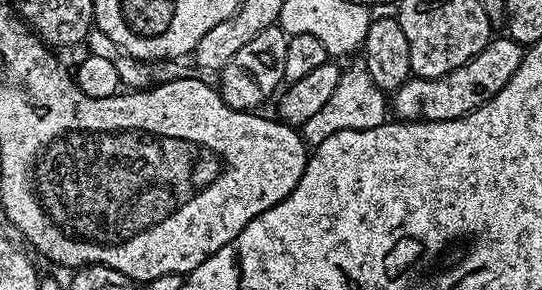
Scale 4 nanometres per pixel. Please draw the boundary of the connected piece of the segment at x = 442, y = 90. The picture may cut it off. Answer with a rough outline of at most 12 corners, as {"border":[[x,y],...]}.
{"border":[[492,37],[440,78],[408,77],[396,119],[444,122],[483,106],[525,50]]}

